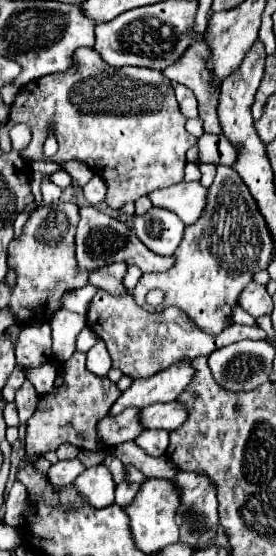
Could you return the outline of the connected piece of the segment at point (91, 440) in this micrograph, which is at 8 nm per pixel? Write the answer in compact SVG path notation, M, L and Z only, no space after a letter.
M75 351L75 355L65 361L63 379L56 379L55 389L47 397L39 399L37 411L27 421L25 445L31 457L55 451L61 443L71 443L79 449L89 451L105 449L105 445L99 445L99 439L95 437L95 425L107 415L107 409L111 409L121 391L113 381L93 377L93 373L85 369L85 364L86 355Z

